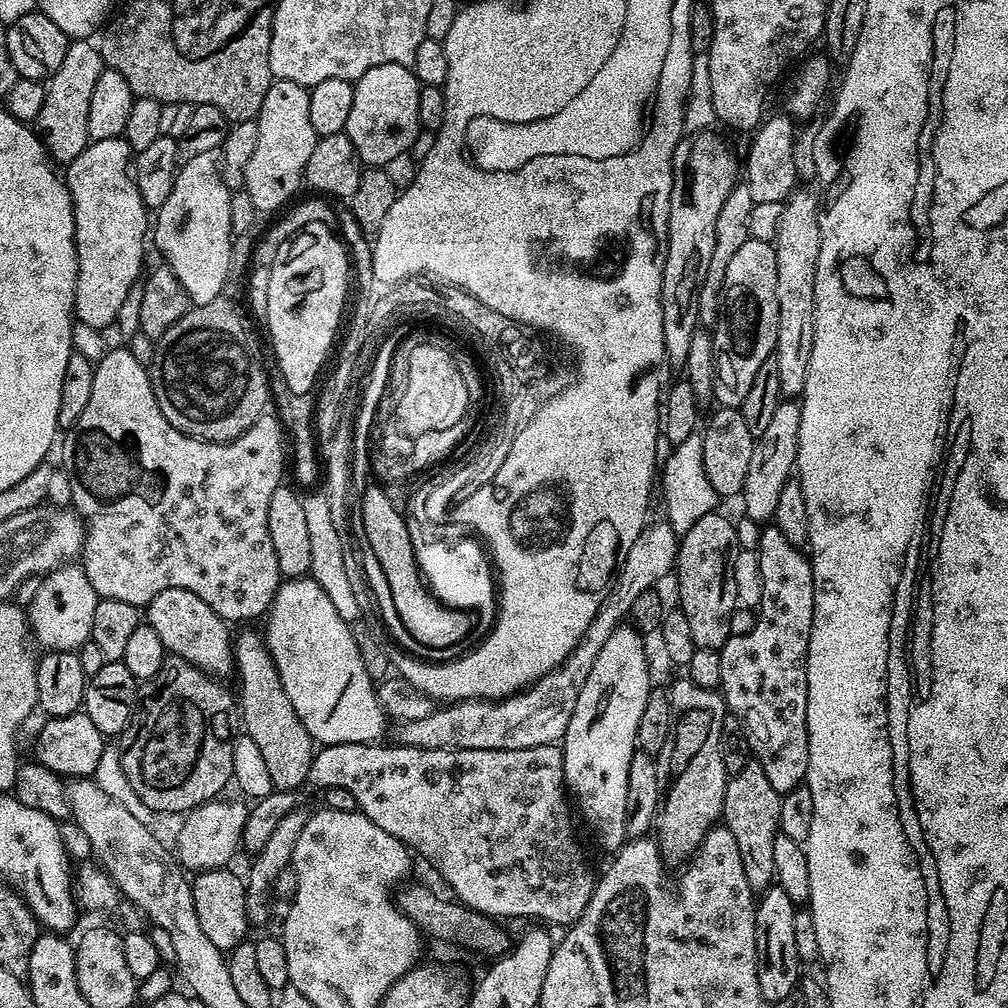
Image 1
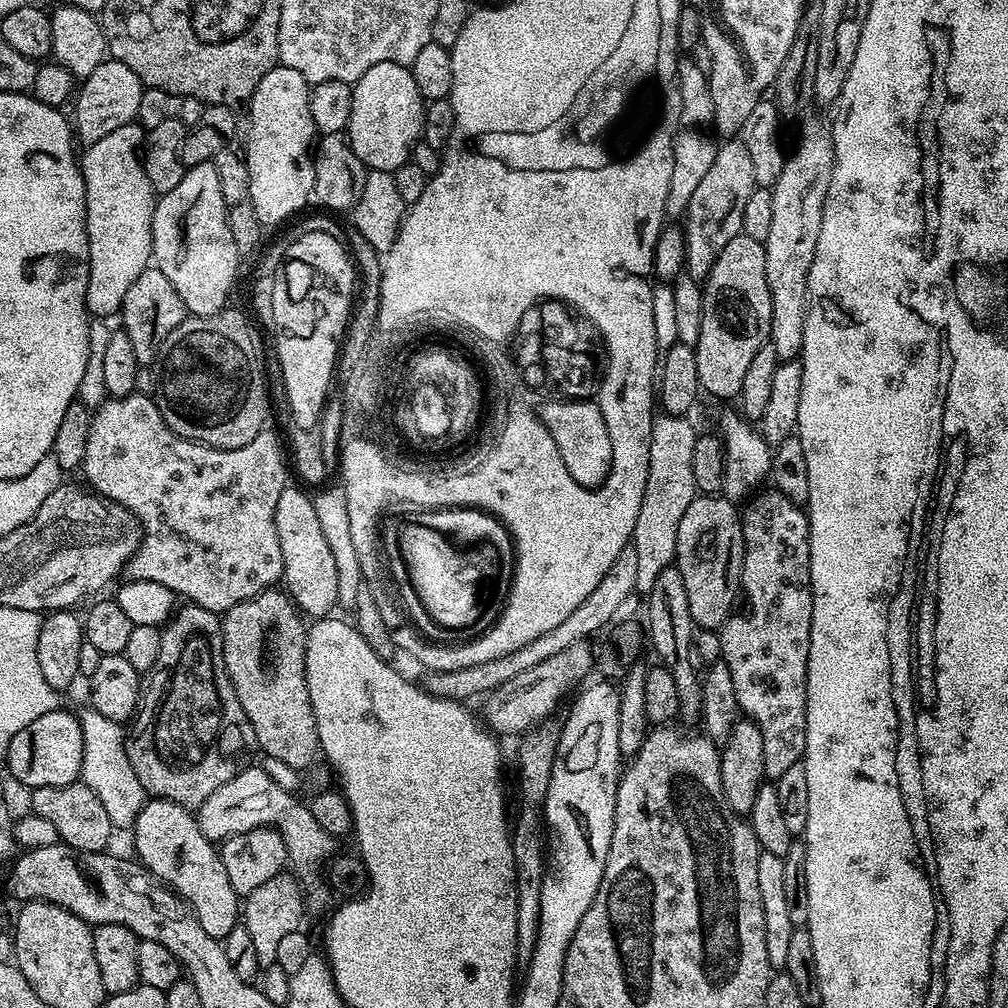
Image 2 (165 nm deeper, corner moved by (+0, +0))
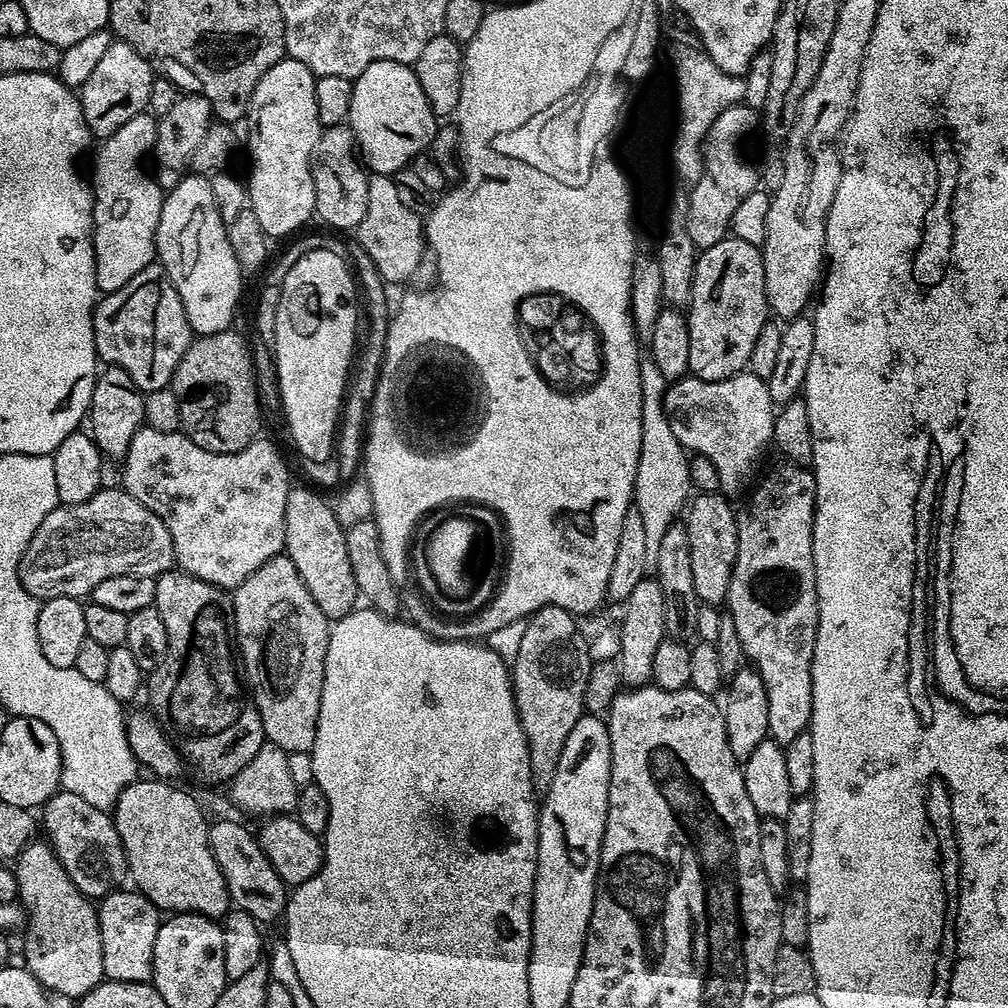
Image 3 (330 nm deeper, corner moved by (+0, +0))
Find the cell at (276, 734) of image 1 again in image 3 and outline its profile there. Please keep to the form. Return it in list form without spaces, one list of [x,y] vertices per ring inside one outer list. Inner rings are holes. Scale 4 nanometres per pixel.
[[[287,554],[270,558],[270,562],[258,566],[246,582],[234,589],[230,596],[230,624],[234,629],[234,644],[242,661],[242,676],[247,691],[262,718],[265,741],[287,753],[311,752],[318,734],[330,622],[326,614],[318,610],[318,602],[310,598],[310,590],[306,590],[298,570],[294,570],[294,562],[290,562]]]

